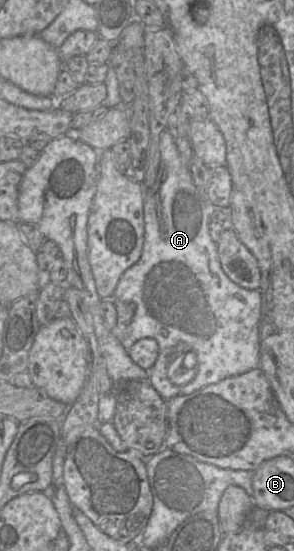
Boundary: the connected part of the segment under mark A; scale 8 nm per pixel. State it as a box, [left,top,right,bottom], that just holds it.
[109,130,262,400]

